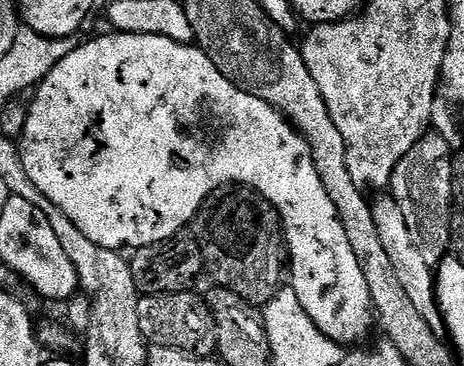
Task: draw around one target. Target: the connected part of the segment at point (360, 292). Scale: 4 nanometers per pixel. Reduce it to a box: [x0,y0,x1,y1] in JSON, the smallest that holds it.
[19,32,375,346]

